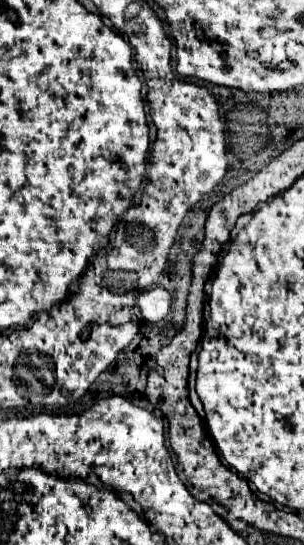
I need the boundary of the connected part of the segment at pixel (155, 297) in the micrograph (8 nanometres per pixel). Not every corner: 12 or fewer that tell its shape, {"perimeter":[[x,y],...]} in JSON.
{"perimeter":[[165,288],[139,294],[139,310],[147,322],[161,322],[171,310]]}

